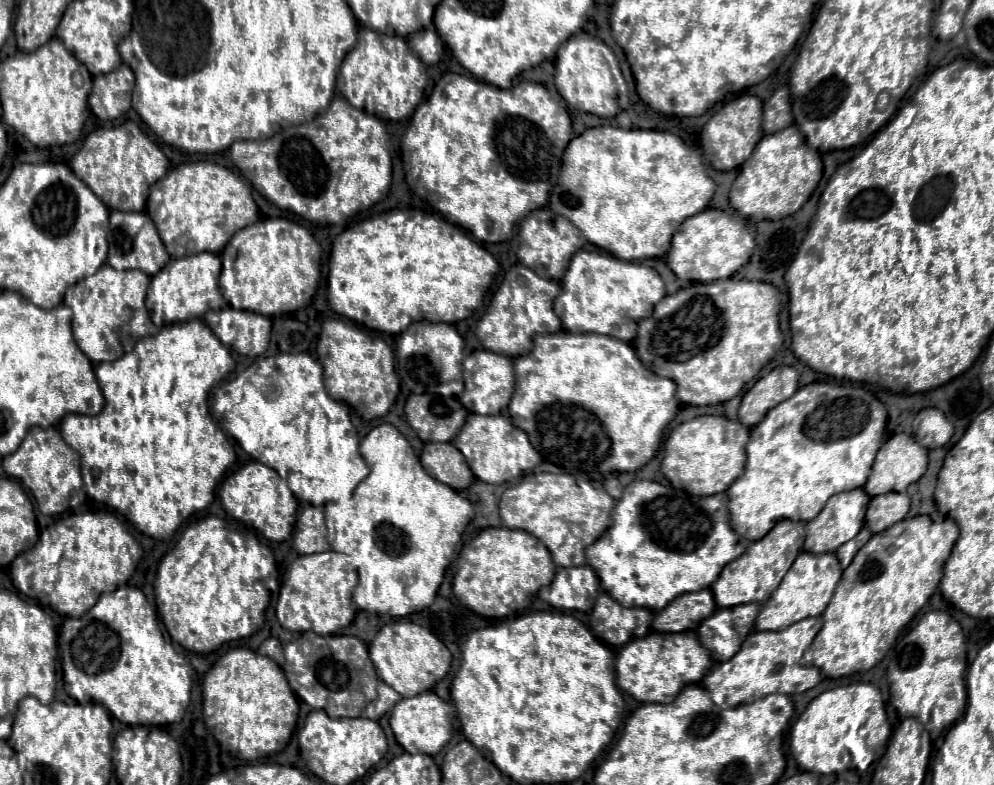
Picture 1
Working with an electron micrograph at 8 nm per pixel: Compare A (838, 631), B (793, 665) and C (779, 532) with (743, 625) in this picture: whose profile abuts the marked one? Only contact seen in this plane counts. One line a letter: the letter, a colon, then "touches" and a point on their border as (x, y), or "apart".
A: apart
B: touches (739, 647)
C: touches (739, 604)

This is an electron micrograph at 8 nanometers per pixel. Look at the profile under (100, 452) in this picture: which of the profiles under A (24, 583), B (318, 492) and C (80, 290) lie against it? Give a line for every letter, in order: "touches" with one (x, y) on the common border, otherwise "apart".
A: touches (117, 514)
B: touches (211, 413)
C: touches (123, 354)

